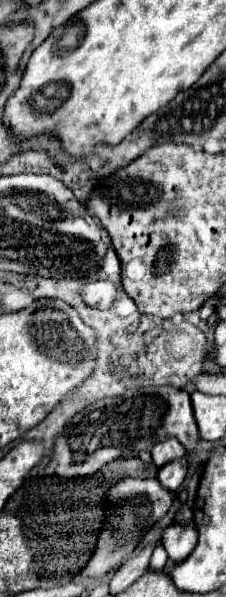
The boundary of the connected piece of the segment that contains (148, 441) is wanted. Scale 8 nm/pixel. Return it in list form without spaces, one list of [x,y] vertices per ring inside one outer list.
[[[170,385],[128,389],[124,395],[102,399],[72,417],[64,431],[56,435],[52,463],[56,463],[56,475],[60,477],[90,477],[102,465],[118,459],[120,455],[126,457],[150,451],[154,443],[168,437],[176,437],[188,451],[196,449],[200,437],[190,393]]]

